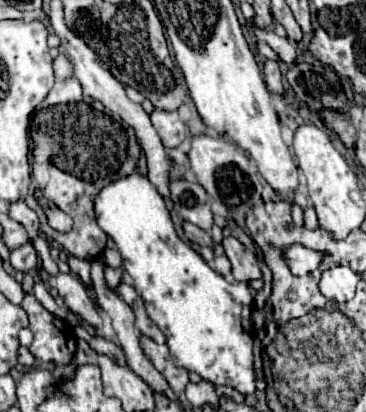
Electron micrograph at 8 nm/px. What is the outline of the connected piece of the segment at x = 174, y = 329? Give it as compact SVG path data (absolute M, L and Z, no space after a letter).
M137 171L123 179L117 179L115 183L109 183L103 191L99 191L99 195L95 197L95 213L99 227L115 241L123 257L123 267L131 275L133 287L141 295L149 317L165 333L175 365L199 373L213 385L229 385L239 389L243 395L253 393L253 337L249 317L255 291L247 283L227 283L203 261L199 253L195 253L177 237L163 197L155 191L155 185Z

